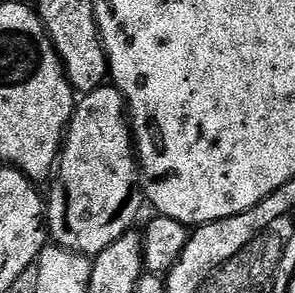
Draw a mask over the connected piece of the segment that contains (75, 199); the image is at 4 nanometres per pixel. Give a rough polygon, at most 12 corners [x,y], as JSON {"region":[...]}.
{"region":[[80,96],[48,238],[96,257],[143,207],[125,98]]}

